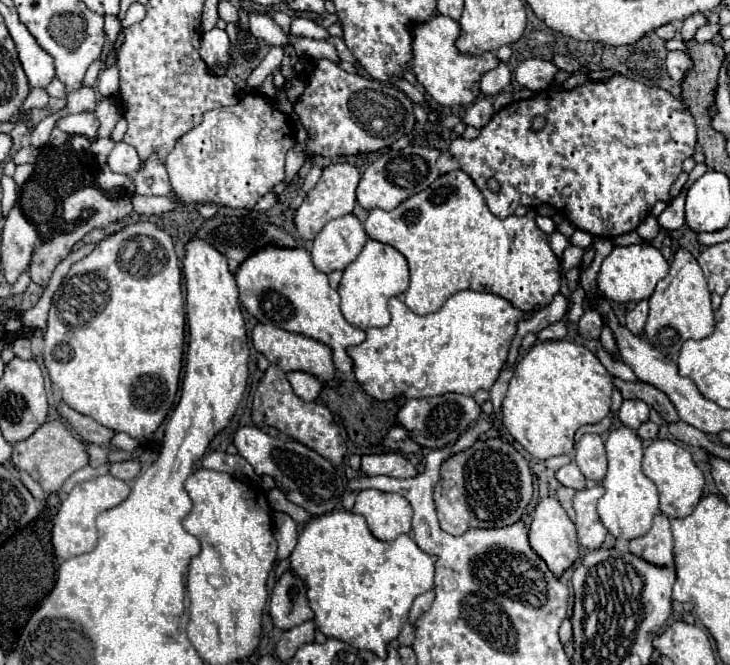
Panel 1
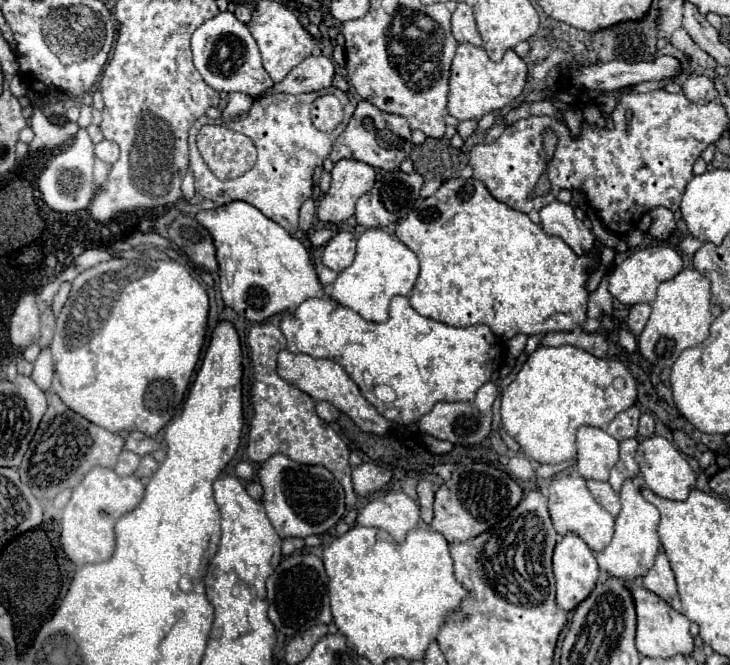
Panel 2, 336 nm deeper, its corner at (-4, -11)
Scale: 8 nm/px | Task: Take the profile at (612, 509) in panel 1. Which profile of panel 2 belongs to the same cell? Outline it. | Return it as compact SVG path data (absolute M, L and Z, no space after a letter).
M640 476L624 482L622 486L622 492L620 492L620 504L622 504L622 510L616 518L616 530L614 530L614 538L612 542L596 554L596 560L598 560L598 568L608 572L610 576L616 576L616 578L628 578L628 580L634 580L634 578L640 578L644 576L652 564L654 564L654 558L656 554L660 552L660 540L658 540L658 522L660 522L660 512L656 506L648 504L642 494L640 494L640 488L644 488L644 480Z

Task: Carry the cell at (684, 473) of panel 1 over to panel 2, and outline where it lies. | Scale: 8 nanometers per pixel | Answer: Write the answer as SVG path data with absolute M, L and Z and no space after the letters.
M662 436L644 438L638 444L634 458L636 458L638 466L640 466L640 474L642 474L644 482L646 482L646 486L658 496L664 496L668 500L684 500L684 496L688 496L688 492L696 484L696 474L690 468L690 464L686 462L686 456L670 440L666 440Z

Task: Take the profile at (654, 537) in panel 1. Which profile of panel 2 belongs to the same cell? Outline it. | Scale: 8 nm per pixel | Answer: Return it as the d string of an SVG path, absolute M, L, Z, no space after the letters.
M660 552L656 556L656 564L652 566L652 570L648 574L644 574L642 586L648 588L650 592L654 592L656 596L660 596L664 602L668 602L676 612L682 612L682 604L680 604L680 598L678 598L674 572L672 572L670 562L668 562L664 552Z

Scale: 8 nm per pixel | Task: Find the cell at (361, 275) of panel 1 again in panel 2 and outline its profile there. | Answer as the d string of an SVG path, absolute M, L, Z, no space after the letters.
M372 228L372 230L366 230L358 238L356 258L348 268L344 268L338 274L336 282L330 288L330 296L334 300L338 300L340 304L358 312L364 320L384 322L384 320L388 320L390 300L398 294L402 294L402 296L410 294L410 290L416 284L418 270L420 270L418 258L404 242L400 242L396 236L384 232L382 228Z

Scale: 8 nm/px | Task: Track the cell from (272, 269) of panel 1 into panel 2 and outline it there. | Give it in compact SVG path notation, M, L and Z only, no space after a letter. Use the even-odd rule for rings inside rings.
M234 200L220 208L196 212L196 220L210 232L216 246L222 300L240 316L252 322L264 322L284 310L292 312L292 308L308 300L308 296L324 296L324 288L302 242L290 236L280 224L266 218L256 206ZM230 260L234 264L232 286Z

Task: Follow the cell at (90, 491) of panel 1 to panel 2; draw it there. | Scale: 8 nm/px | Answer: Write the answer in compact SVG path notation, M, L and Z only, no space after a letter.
M96 466L92 468L86 478L72 490L70 502L64 506L62 514L62 532L60 542L66 556L74 564L92 564L104 562L114 554L116 536L114 524L116 520L134 510L144 496L144 484L138 476L118 476L114 470Z

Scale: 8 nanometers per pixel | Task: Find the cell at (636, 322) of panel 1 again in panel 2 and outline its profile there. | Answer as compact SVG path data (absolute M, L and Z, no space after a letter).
M647 303L634 304L634 306L630 308L630 314L628 314L628 328L630 328L630 332L632 332L634 336L638 336L638 334L644 330L651 310L650 304Z

